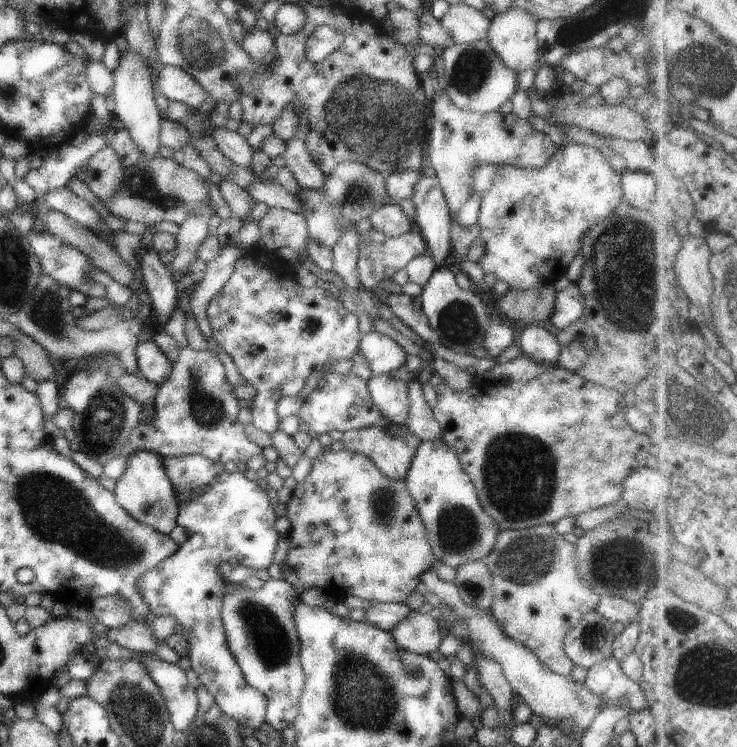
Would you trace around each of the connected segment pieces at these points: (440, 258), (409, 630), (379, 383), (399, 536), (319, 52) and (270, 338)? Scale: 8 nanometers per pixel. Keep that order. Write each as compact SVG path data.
M422 176L415 184L411 199L416 207L414 226L426 241L428 254L438 267L447 266L454 259L450 253L452 216L438 177Z
M414 610L404 617L390 634L398 648L428 656L430 652L438 650L446 631L443 621Z
M372 375L367 380L370 396L390 424L405 425L409 411L408 382L388 375Z
M329 448L322 451L315 459L312 459L312 466L307 476L302 482L296 483L290 498L286 503L286 518L291 522L289 531L289 549L284 566L280 566L284 579L289 582L298 595L304 591L319 588L327 591L332 598L343 599L348 596L358 596L362 600L371 600L374 603L406 603L408 596L415 591L420 580L420 575L430 568L437 566L437 558L432 550L432 545L427 537L427 530L422 522L414 499L408 492L404 478L391 479L386 476L366 455L348 450L332 451Z
M330 25L317 26L307 38L305 55L310 62L322 62L330 56L336 48L340 48L345 36Z
M261 248L248 250L235 263L235 269L222 289L213 296L206 308L210 328L213 328L211 342L222 346L234 361L238 372L246 383L258 390L251 407L251 423L262 428L262 396L280 396L280 385L295 377L307 379L314 369L335 362L351 359L359 350L362 333L358 329L358 317L348 311L341 300L332 292L320 286L303 287L290 276L279 276L276 262L272 262Z

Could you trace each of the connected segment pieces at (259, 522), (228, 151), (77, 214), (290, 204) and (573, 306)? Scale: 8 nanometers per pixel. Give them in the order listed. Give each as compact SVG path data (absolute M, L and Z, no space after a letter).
M180 455L177 457L160 457L161 463L166 469L166 474L174 487L175 493L185 491L196 491L204 488L205 491L198 493L191 499L179 503L176 517L177 525L185 528L187 539L178 550L165 558L156 568L145 572L137 582L138 590L141 592L145 603L155 616L173 616L184 627L184 636L189 644L187 653L191 668L199 678L199 682L208 689L214 697L220 710L238 721L240 726L250 726L259 729L265 721L267 707L266 697L252 688L242 674L237 660L228 648L225 637L225 628L221 617L223 599L227 592L227 582L217 573L221 562L228 562L236 557L242 565L251 568L268 568L274 560L274 549L278 539L278 532L274 530L274 522L277 519L274 506L270 501L267 491L262 490L256 482L248 480L242 472L227 472L224 466L202 455Z
M212 127L209 132L221 150L221 153L237 165L251 170L251 160L255 150L238 131L229 131L226 127Z
M67 186L52 189L42 195L46 195L47 205L53 211L65 214L91 231L98 231L101 228L102 218L98 212L88 201L70 191Z
M256 178L248 189L250 196L255 202L264 202L269 207L276 207L279 209L286 209L294 212L304 212L301 202L284 189L279 182L265 183Z
M571 283L565 289L556 293L555 305L549 316L554 332L560 331L578 320L584 312L583 294L576 283Z

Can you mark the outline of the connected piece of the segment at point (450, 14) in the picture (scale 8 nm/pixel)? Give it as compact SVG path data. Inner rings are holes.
M462 2L450 4L449 11L439 21L458 44L486 39L491 23L481 10Z

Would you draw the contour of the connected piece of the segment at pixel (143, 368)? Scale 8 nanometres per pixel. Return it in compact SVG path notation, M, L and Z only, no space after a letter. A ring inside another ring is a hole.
M152 340L137 344L136 358L142 376L159 386L168 378L173 367L163 350Z

